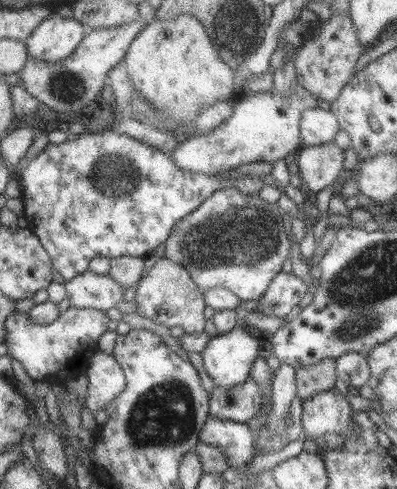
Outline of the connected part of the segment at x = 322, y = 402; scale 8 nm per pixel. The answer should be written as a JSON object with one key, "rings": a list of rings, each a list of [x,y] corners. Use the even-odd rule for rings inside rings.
{"rings":[[[336,387],[303,402],[301,424],[306,440],[324,437],[328,432],[344,437],[355,426],[350,402]]]}

